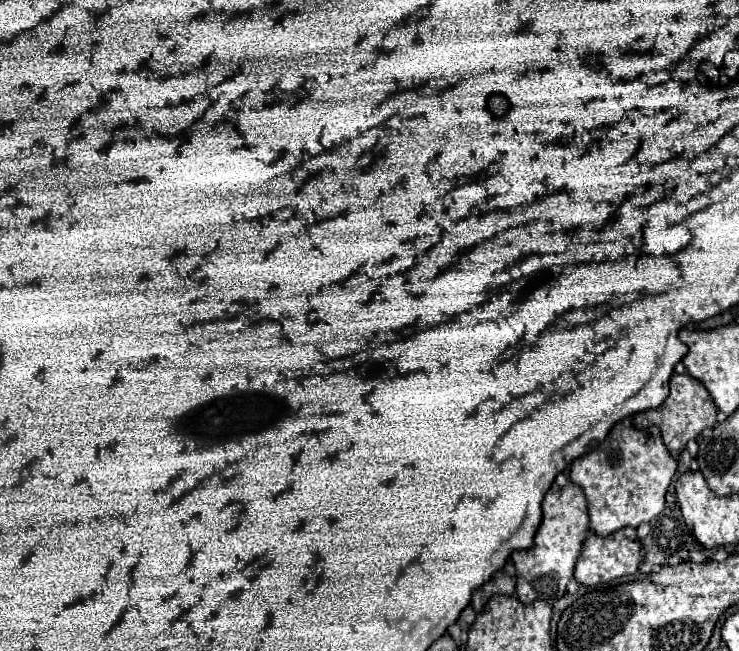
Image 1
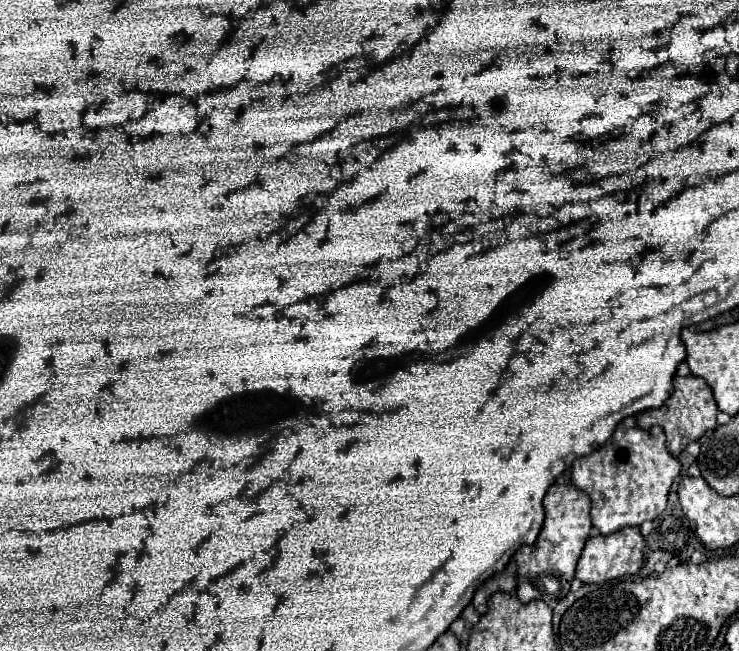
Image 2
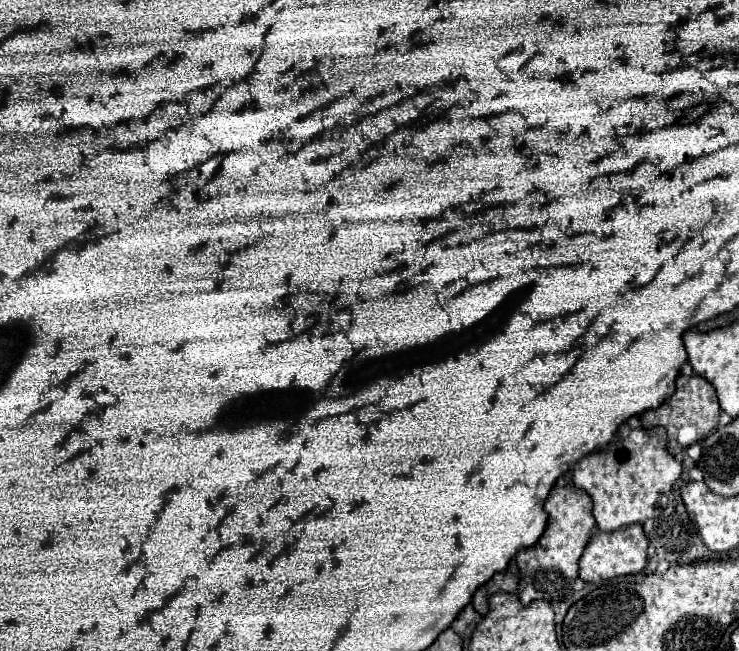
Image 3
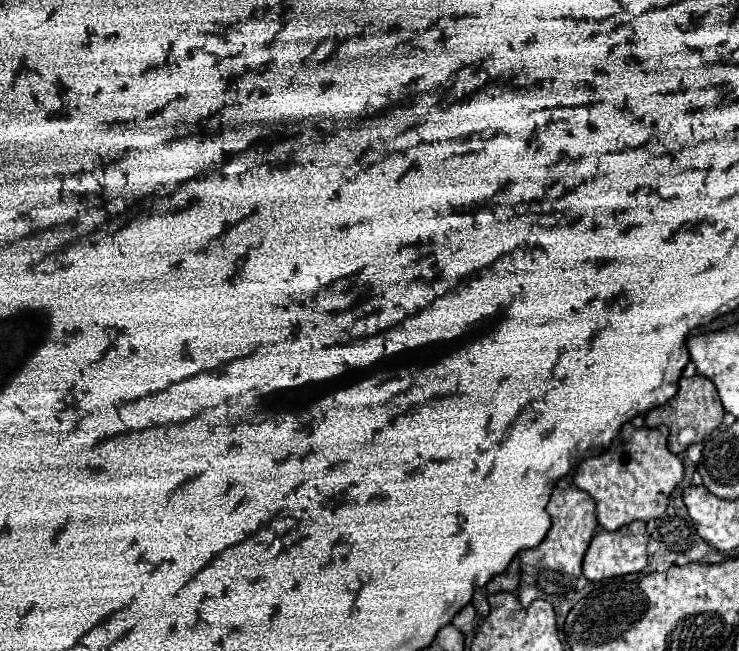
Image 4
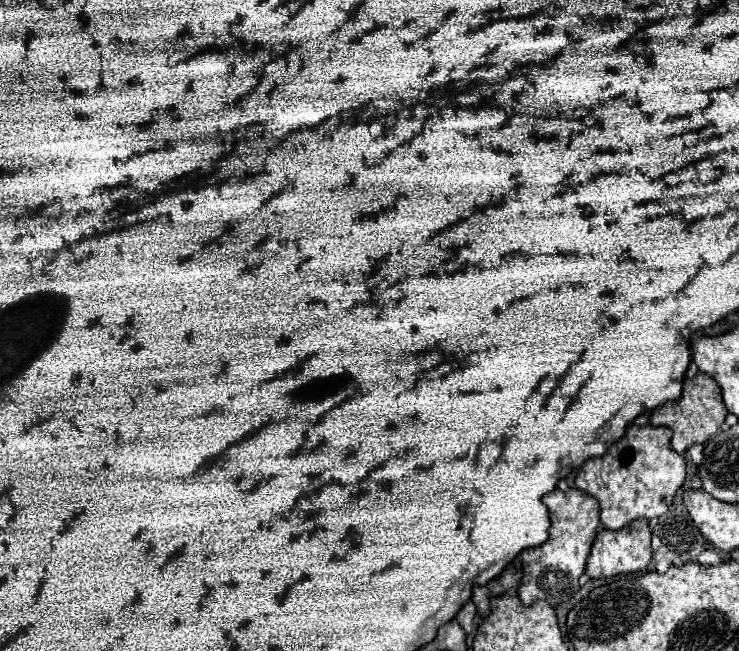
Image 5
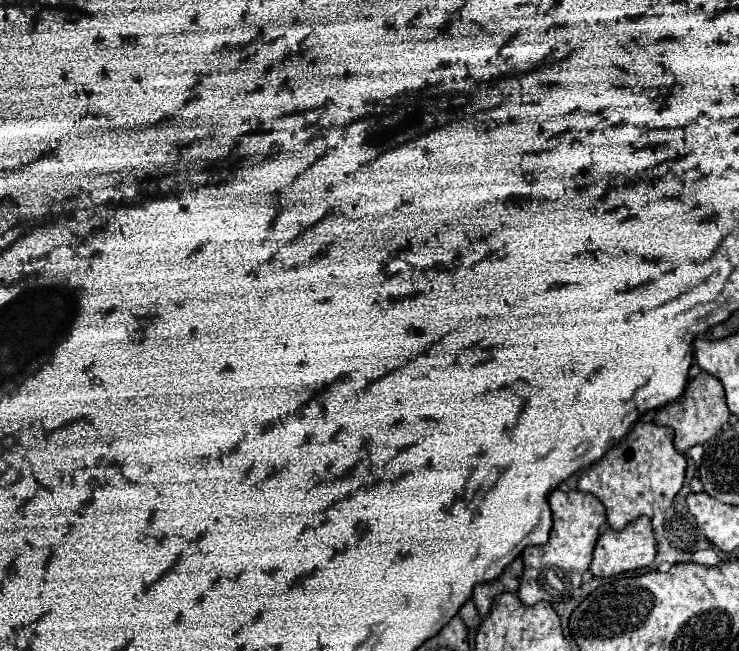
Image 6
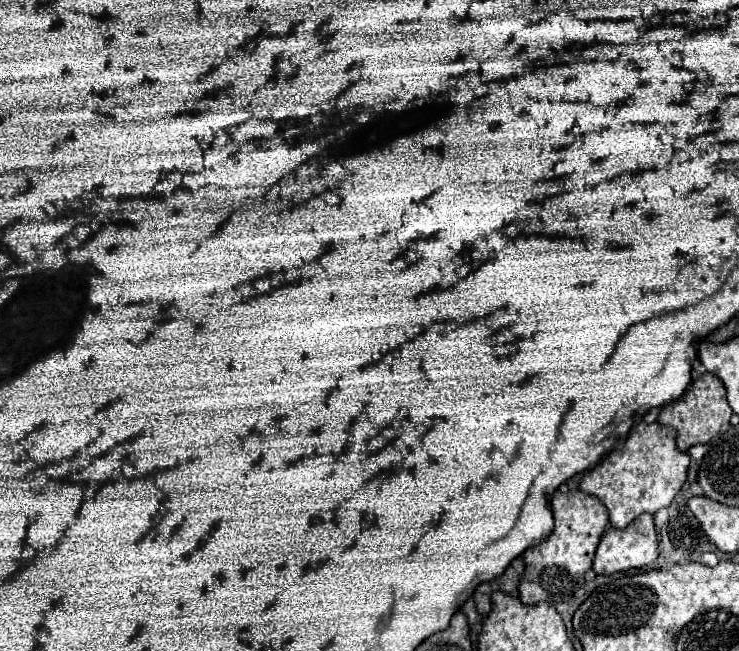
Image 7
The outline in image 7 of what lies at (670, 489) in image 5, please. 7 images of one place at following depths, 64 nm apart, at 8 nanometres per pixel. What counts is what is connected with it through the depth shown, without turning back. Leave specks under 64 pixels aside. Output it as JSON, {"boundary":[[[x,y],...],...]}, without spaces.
{"boundary":[[[640,422],[598,466],[584,474],[580,490],[598,496],[604,502],[614,528],[626,528],[644,512],[656,514],[660,508],[668,508],[674,496],[680,492],[682,484],[686,482],[690,456],[676,448],[674,438],[676,430],[672,426]]]}

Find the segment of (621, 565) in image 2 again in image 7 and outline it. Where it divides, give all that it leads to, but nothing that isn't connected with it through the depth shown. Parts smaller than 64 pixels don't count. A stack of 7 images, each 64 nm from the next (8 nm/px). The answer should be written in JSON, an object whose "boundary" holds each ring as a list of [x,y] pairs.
{"boundary":[[[650,514],[638,516],[632,524],[628,524],[628,528],[624,530],[616,530],[616,528],[608,528],[598,544],[596,556],[594,556],[594,564],[592,570],[596,574],[608,576],[608,574],[616,574],[616,572],[624,572],[630,568],[642,568],[652,564],[658,558],[658,538],[656,538],[656,530],[654,530],[654,520]]]}

